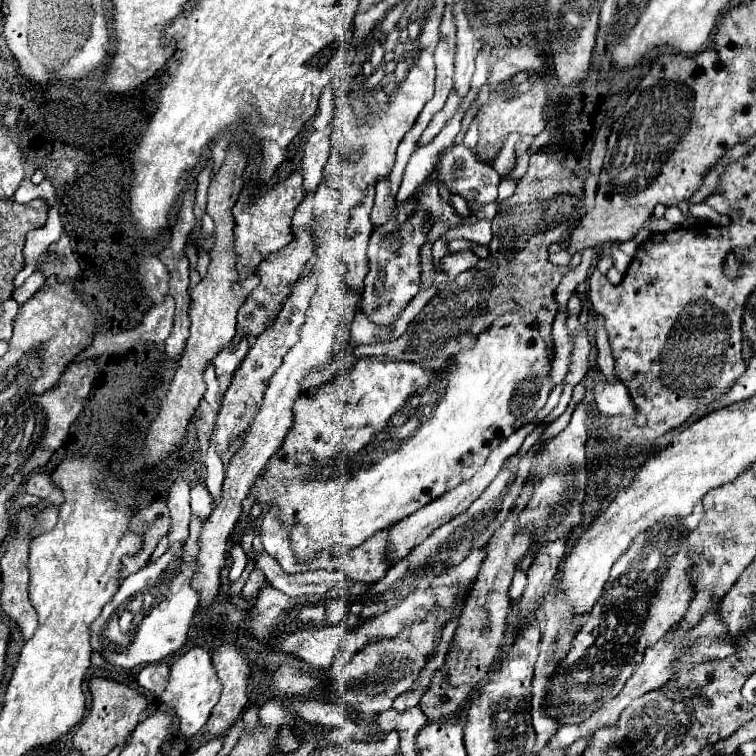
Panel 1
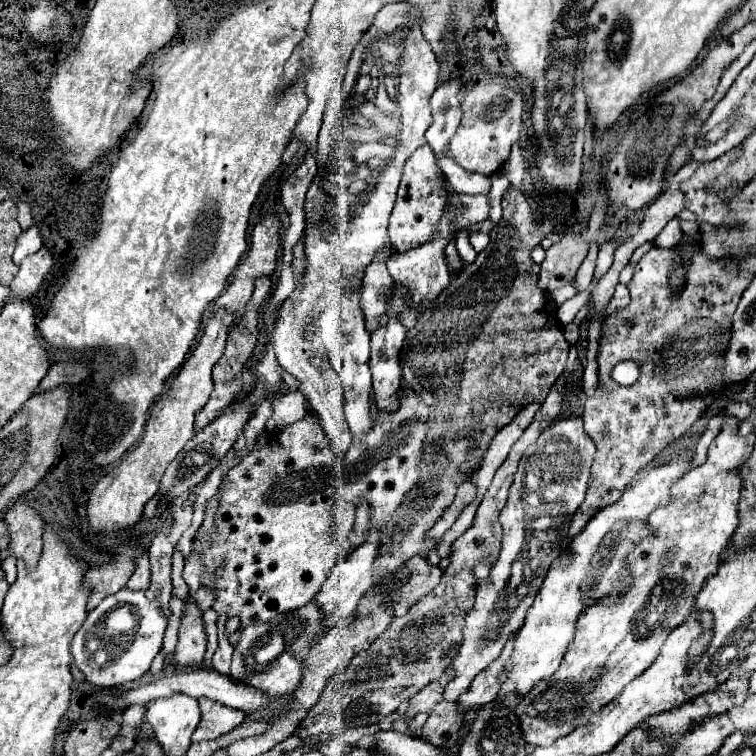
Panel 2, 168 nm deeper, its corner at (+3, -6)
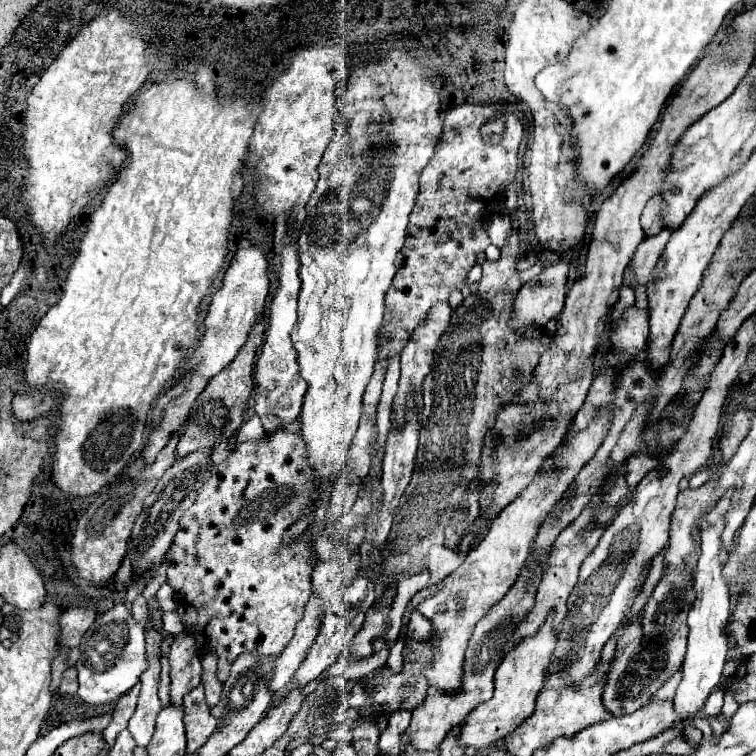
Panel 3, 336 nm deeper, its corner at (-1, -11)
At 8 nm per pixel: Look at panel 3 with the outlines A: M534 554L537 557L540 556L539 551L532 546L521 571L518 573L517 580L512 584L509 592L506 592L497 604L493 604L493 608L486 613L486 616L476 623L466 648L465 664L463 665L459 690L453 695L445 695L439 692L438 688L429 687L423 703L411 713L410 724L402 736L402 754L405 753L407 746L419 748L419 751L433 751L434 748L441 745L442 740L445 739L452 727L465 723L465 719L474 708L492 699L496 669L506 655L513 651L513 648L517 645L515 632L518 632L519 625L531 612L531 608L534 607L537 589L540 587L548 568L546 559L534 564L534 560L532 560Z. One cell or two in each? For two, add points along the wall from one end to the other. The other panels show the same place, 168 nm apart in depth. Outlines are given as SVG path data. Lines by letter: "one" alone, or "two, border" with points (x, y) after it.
A: one

